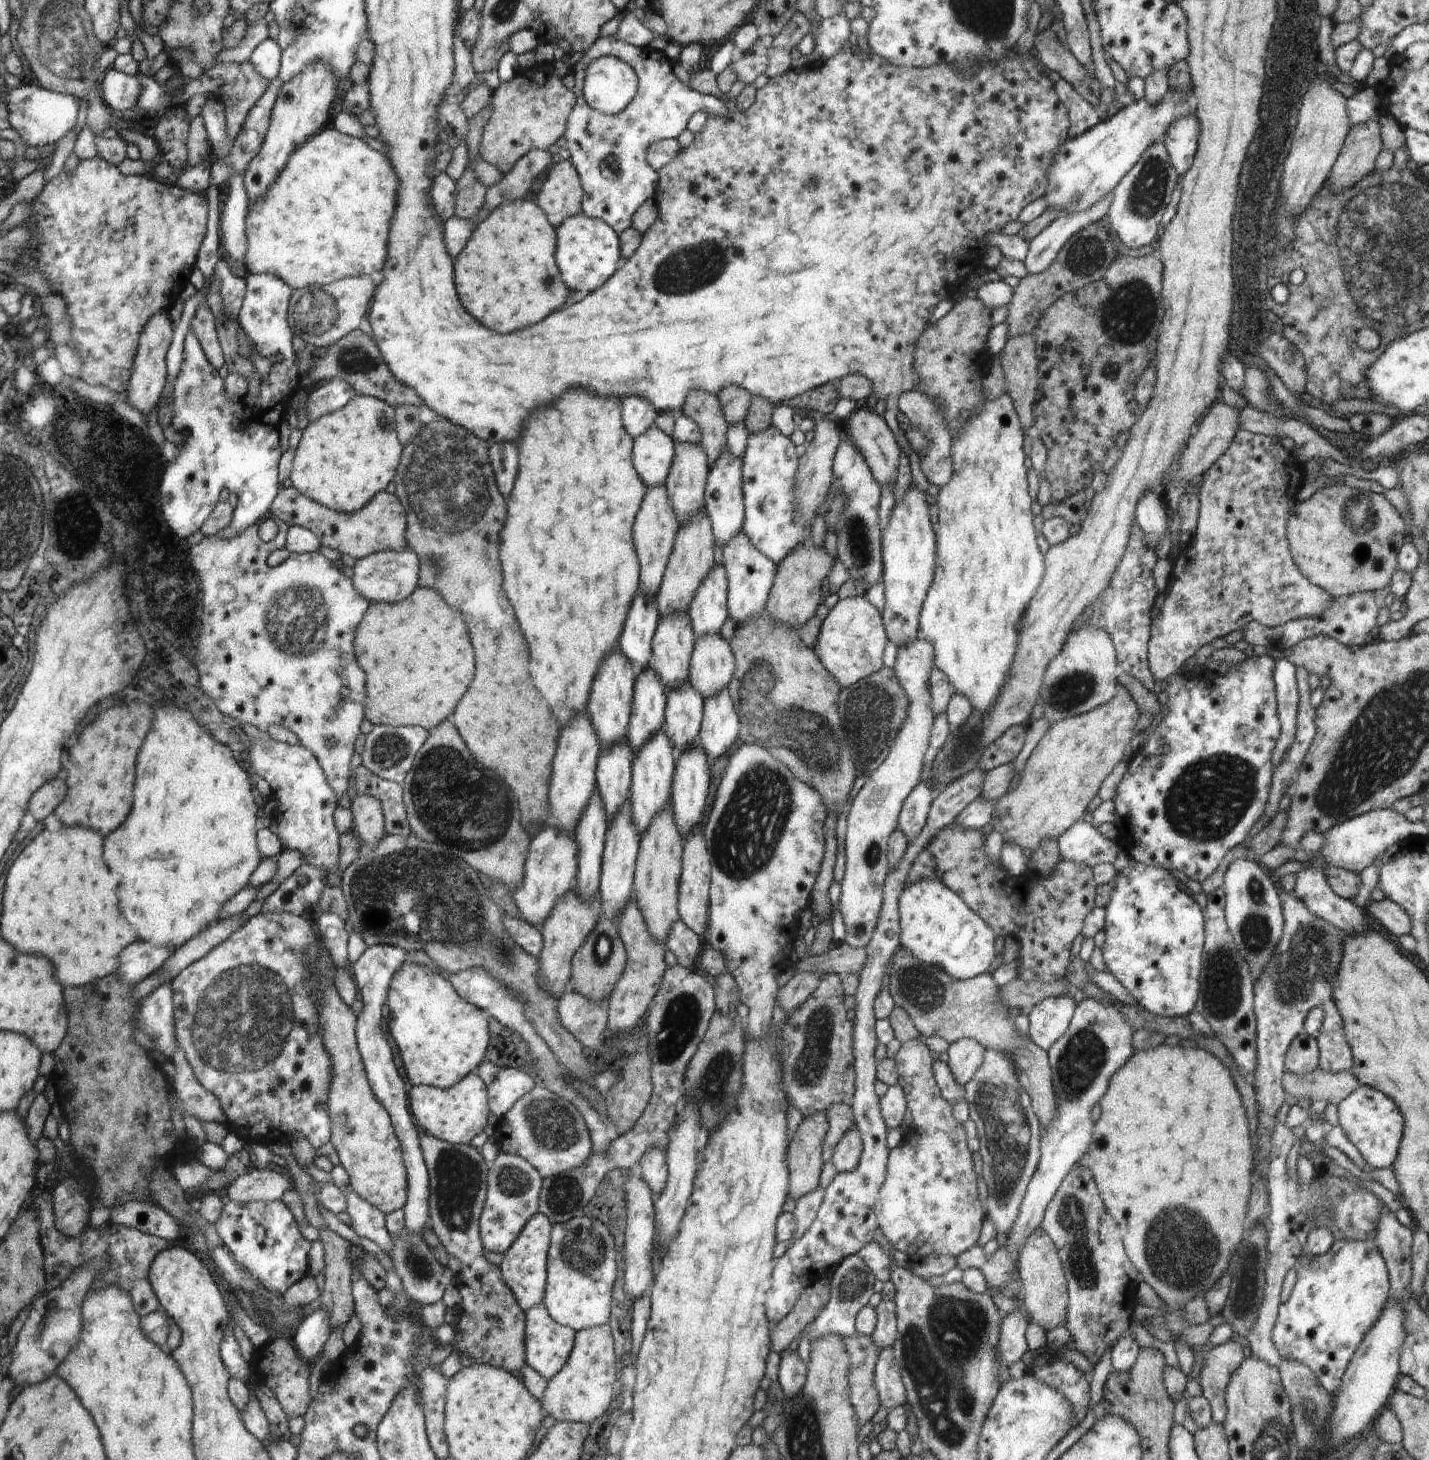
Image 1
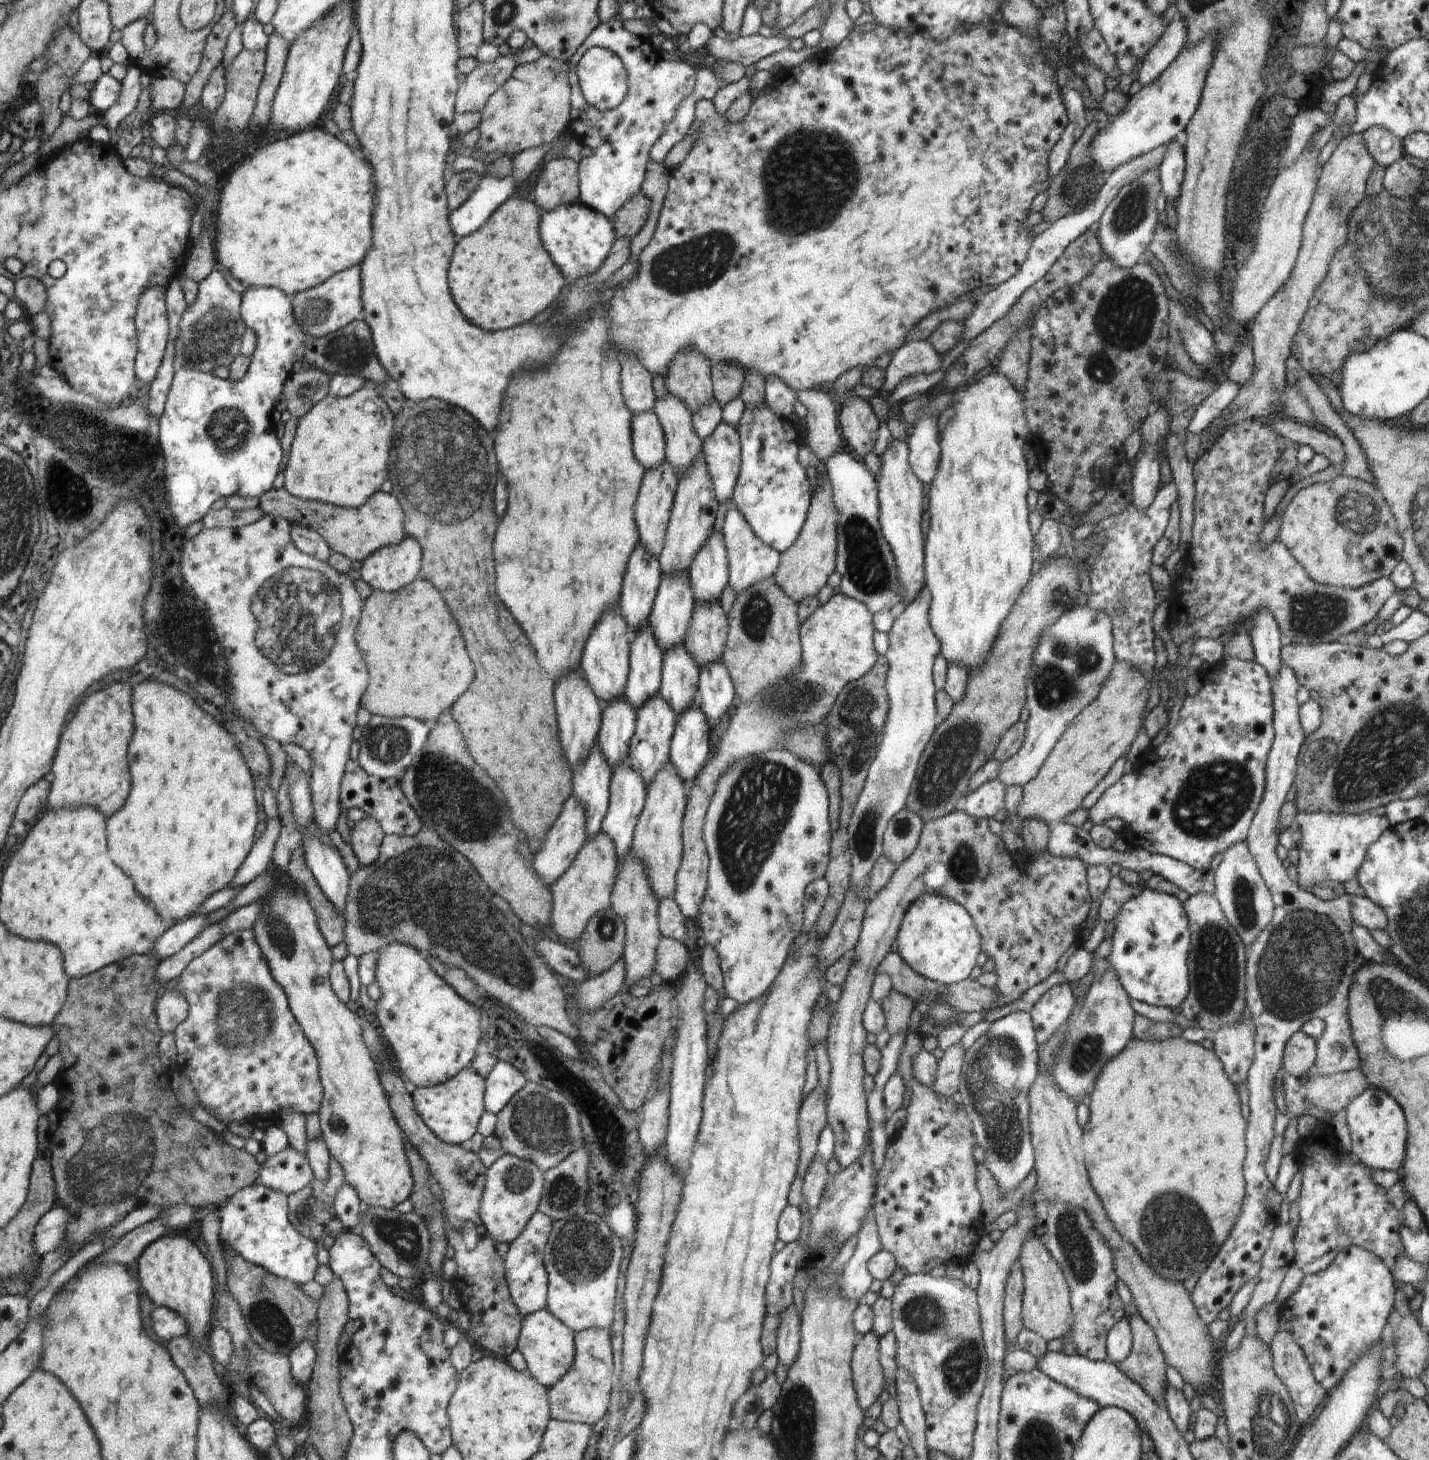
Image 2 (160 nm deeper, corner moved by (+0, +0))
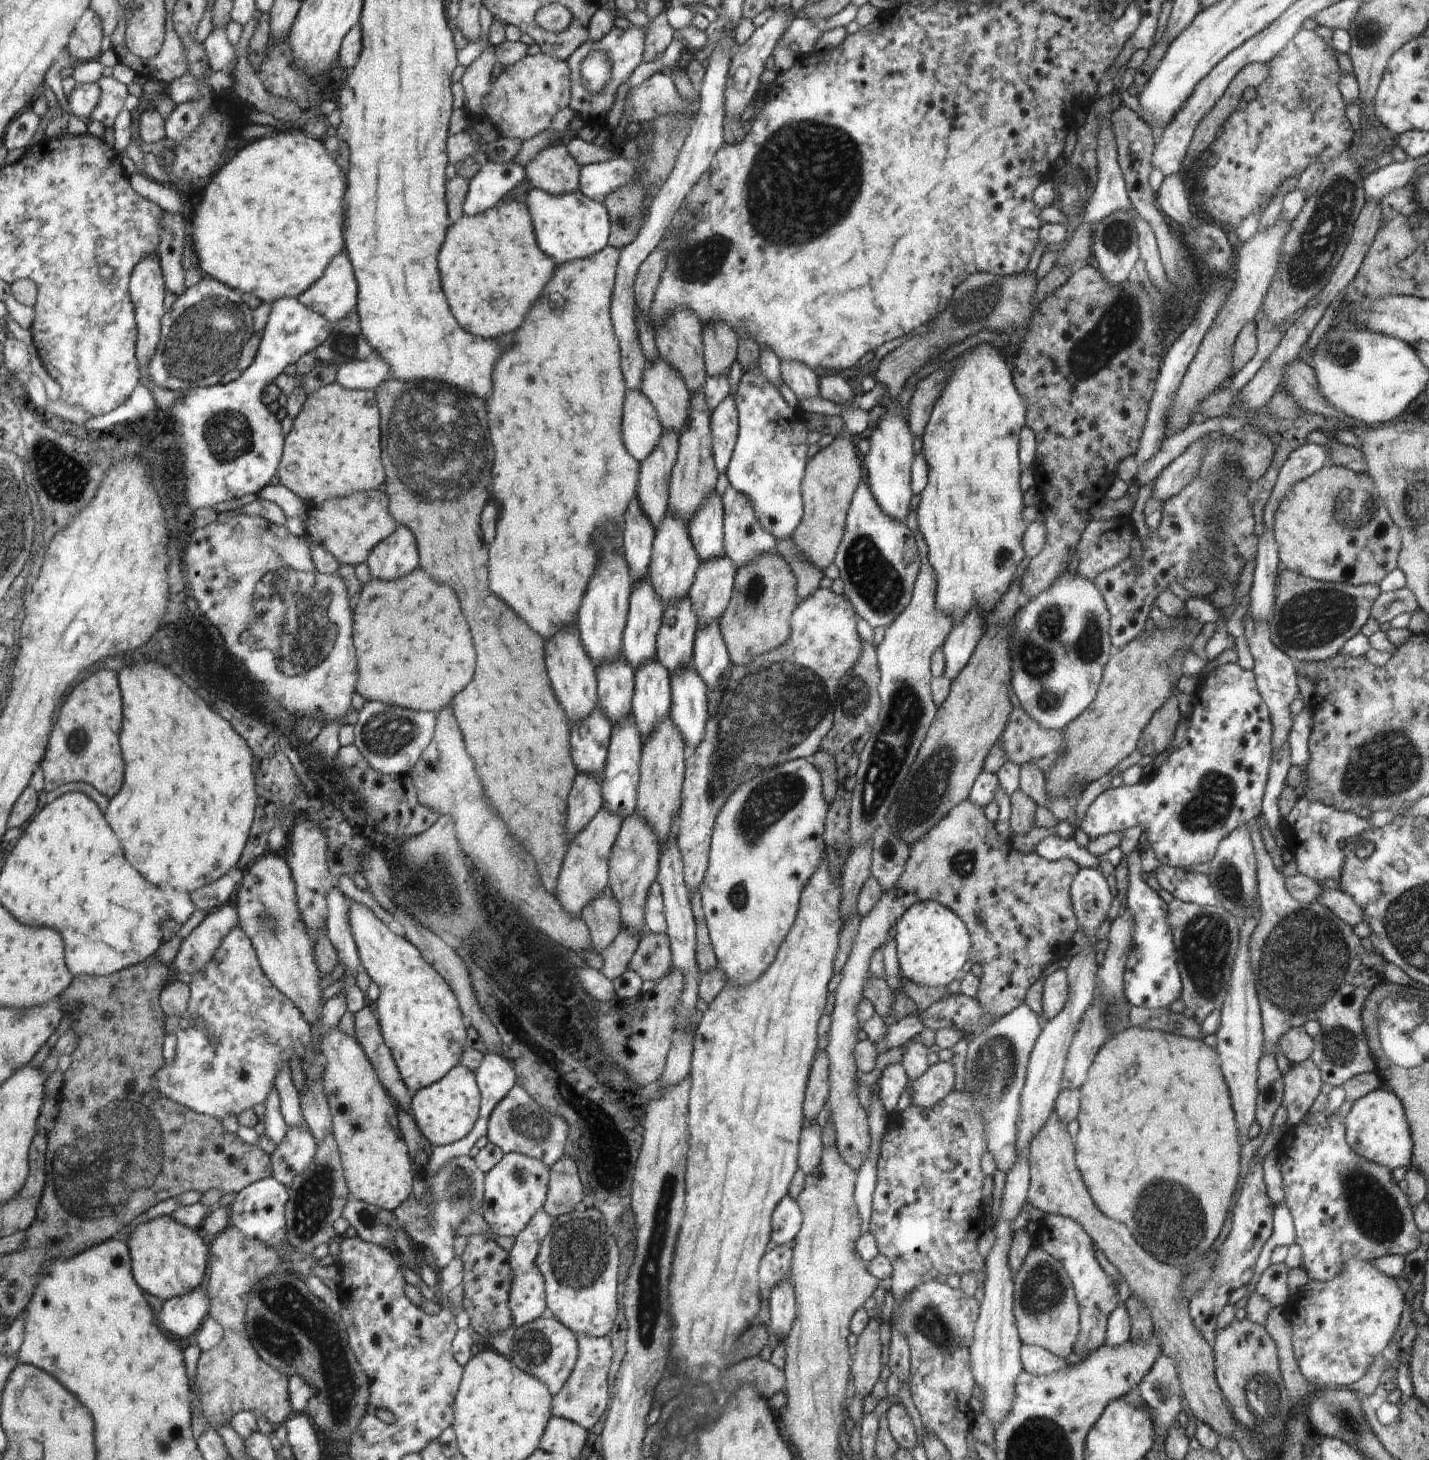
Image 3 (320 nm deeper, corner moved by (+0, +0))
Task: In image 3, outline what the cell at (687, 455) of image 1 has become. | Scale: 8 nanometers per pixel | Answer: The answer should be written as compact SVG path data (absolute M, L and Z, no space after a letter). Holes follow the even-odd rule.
M657 357L656 360L646 360L639 389L648 397L656 409L664 429L674 429L678 434L688 424L692 394L687 388L683 376L667 360Z

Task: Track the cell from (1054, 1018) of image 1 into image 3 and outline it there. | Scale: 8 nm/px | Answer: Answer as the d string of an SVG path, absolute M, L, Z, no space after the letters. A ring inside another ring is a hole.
M1060 968L1045 977L1043 986L1043 1017L1052 1020L1067 1004L1070 998L1070 984L1065 968Z

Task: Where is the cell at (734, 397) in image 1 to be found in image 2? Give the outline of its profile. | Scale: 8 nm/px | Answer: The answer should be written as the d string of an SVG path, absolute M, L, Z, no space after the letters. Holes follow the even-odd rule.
M712 363L711 364L711 379L713 382L713 398L720 404L721 408L726 406L732 397L740 395L746 370L742 368L738 363Z

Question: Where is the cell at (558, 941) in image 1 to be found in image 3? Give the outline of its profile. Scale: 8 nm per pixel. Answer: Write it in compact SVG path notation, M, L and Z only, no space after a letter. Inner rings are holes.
M604 811L600 812L584 827L578 835L572 837L567 856L563 860L562 870L558 876L556 896L560 904L569 913L579 916L585 904L588 904L596 895L602 895L610 882L610 858L612 848L622 828L623 817Z

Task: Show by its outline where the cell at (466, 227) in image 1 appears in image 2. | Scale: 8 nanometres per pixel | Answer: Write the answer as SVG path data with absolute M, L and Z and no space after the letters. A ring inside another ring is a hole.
M512 175L504 178L482 176L472 196L451 214L456 238L462 238L480 228L503 202L516 193L519 186L516 182Z

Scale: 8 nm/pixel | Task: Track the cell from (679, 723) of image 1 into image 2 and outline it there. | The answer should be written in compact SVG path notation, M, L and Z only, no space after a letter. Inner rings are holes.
M672 647L663 653L662 684L659 694L678 715L690 710L698 699L699 665L686 647Z

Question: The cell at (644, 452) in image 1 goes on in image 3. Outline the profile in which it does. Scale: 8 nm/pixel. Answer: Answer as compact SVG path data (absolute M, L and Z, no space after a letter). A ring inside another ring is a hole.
M640 390L628 392L623 408L622 433L627 451L638 462L648 458L662 438L664 428L656 409Z

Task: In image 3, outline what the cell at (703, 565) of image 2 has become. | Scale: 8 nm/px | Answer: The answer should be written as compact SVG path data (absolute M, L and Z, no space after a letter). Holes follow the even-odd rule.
M711 492L698 514L687 522L692 544L702 561L726 554L723 544L723 502L721 495Z

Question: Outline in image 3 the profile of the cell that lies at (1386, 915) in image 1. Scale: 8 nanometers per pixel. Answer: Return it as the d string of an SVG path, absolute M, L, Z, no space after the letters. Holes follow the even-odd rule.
M1336 889L1323 890L1316 902L1331 910L1340 920L1348 926L1355 927L1363 920L1363 910L1356 901L1345 892Z

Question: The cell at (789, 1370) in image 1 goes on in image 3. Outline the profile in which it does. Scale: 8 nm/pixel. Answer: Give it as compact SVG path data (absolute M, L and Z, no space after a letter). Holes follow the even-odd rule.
M783 1280L771 1292L769 1302L770 1320L768 1328L784 1343L796 1316L796 1299L791 1280Z

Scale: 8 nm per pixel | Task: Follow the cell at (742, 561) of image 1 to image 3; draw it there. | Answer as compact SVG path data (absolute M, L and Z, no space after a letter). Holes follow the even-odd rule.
M728 485L721 495L723 502L723 544L726 555L736 568L756 560L758 556L778 552L776 538L763 527L752 501L744 493L738 492L732 485Z

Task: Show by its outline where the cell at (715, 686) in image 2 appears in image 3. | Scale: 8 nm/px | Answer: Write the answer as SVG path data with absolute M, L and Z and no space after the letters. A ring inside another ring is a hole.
M719 620L708 623L707 627L698 625L695 630L694 668L709 687L718 684L718 678L728 670L727 644L724 642Z

